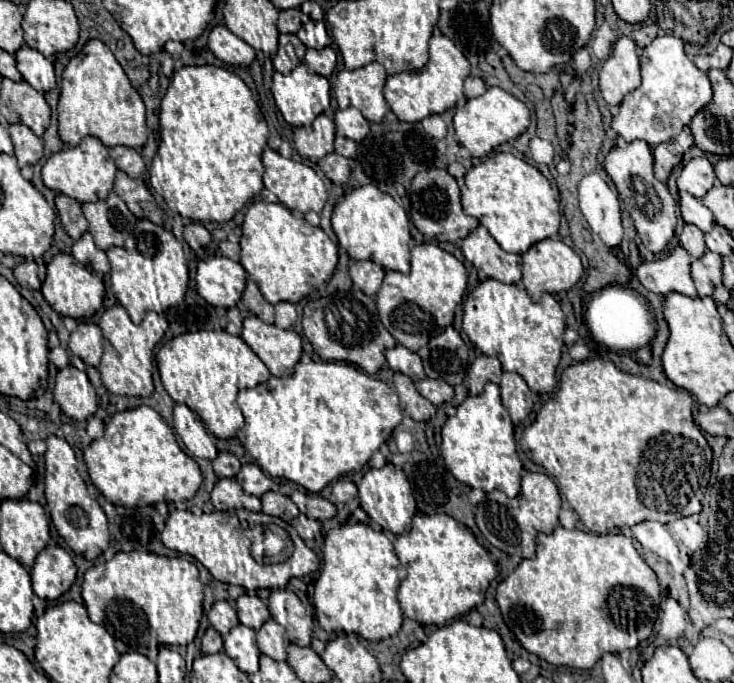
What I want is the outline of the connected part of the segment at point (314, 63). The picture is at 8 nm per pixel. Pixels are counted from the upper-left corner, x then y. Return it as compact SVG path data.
M326 46L322 50L306 50L304 62L312 74L330 76L336 68L336 52L330 46Z

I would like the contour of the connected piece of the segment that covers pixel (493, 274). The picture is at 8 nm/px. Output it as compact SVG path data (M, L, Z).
M478 226L462 240L462 252L468 262L482 270L488 278L504 284L516 284L522 278L520 254L510 254L498 246L484 226Z

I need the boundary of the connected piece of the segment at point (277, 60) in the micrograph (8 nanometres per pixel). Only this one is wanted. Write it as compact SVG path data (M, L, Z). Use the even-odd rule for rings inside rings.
M282 36L282 40L280 40L280 46L278 46L278 52L276 52L276 56L274 56L274 68L278 70L278 72L282 72L282 74L290 74L290 70L300 62L298 60L298 56L290 56L288 54L288 50L286 50L286 44L294 44L296 40L292 38L292 36Z

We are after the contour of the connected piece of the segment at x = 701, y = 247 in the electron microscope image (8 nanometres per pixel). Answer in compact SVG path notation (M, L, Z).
M686 224L682 234L680 234L680 244L684 246L684 250L694 256L694 258L700 258L706 254L706 244L704 244L704 234L692 226L692 224Z

